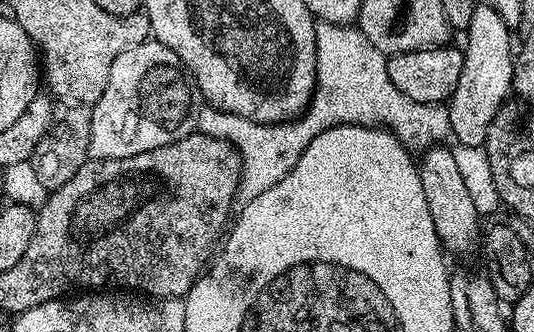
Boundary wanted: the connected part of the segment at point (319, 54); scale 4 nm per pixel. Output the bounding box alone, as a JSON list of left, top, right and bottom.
[194,23,453,201]

